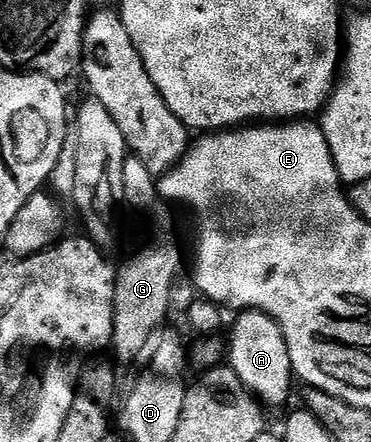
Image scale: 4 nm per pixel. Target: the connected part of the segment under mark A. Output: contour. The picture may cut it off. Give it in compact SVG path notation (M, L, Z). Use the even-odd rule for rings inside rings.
M245 311L238 317L241 318L234 323L229 341L227 337L228 364L262 406L287 404L295 374L279 323L269 314L256 311Z

